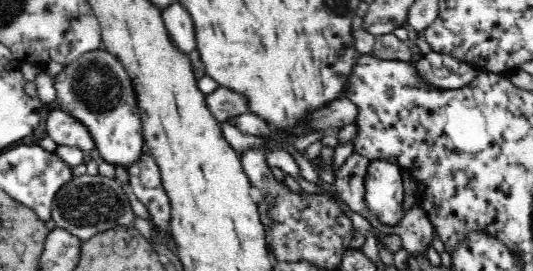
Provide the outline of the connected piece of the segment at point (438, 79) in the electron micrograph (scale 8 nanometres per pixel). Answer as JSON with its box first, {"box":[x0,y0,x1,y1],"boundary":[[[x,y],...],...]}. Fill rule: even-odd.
{"box":[413,51,480,90],"boundary":[[[434,51],[416,59],[413,67],[424,82],[444,90],[460,89],[480,73],[468,63],[462,63],[450,55]]]}

